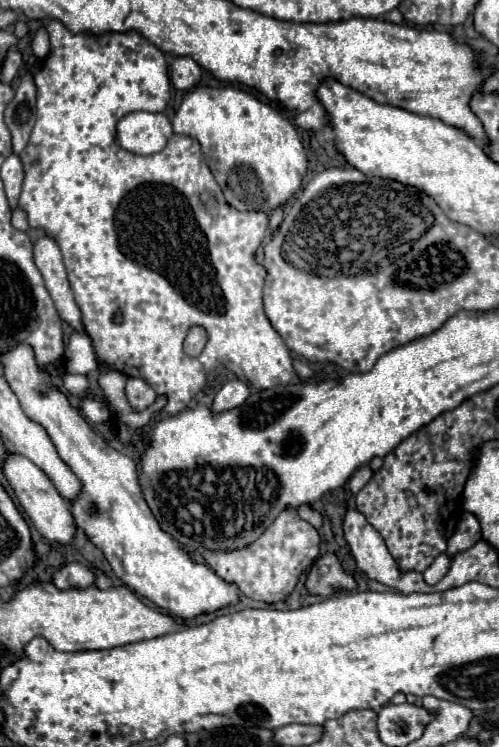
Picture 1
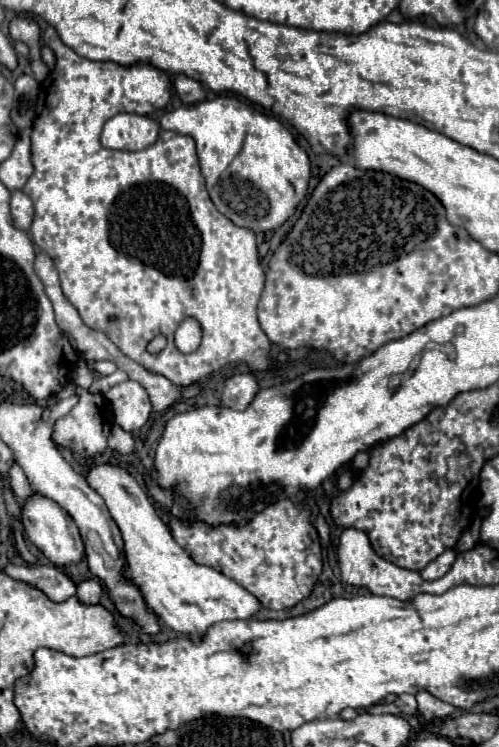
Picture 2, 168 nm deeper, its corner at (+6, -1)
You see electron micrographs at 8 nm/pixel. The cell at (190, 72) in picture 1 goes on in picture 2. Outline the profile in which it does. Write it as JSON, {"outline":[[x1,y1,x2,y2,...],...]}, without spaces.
{"outline":[[178,74,174,78,174,88,176,88,176,94,180,96,180,100,184,104,192,104,192,102,200,102,206,98,204,90,202,90,202,84,194,78,188,78,184,74]]}

